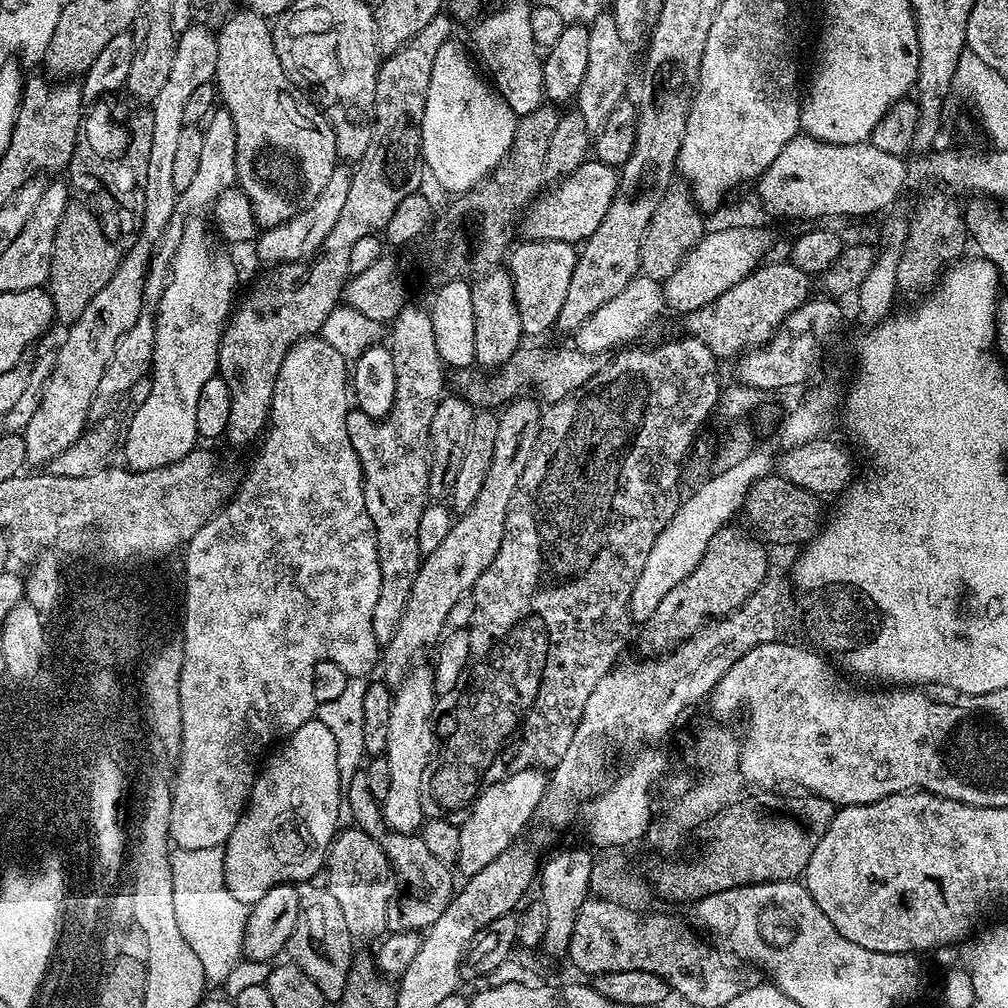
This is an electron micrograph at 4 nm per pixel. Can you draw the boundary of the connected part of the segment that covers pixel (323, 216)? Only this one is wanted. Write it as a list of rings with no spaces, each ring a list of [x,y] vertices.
[[[337,163],[330,179],[326,182],[326,187],[318,194],[310,204],[303,208],[298,215],[288,220],[278,227],[265,229],[255,241],[256,256],[264,264],[295,264],[307,261],[319,252],[321,245],[324,244],[327,234],[334,228],[338,217],[342,214],[343,205],[346,203],[347,193],[352,182],[352,171],[349,165]]]

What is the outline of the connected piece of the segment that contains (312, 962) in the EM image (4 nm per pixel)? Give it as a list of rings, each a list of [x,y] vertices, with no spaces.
[[[328,887],[307,888],[300,893],[298,923],[294,925],[294,934],[290,934],[286,952],[292,955],[289,956],[291,963],[299,966],[302,974],[306,974],[306,978],[322,990],[325,1001],[339,1002],[346,990],[346,978],[354,959],[354,938],[350,934],[350,926],[346,926],[346,918],[338,907],[338,901],[334,894],[330,894]]]

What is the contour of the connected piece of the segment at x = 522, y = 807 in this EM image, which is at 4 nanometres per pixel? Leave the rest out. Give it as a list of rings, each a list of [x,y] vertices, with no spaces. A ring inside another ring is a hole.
[[[527,768],[513,772],[503,778],[493,779],[487,790],[473,802],[470,816],[459,825],[458,858],[456,864],[464,871],[465,877],[478,874],[478,870],[490,866],[498,854],[505,852],[521,839],[524,827],[533,823],[538,806],[544,800],[544,791],[548,788],[547,771]]]

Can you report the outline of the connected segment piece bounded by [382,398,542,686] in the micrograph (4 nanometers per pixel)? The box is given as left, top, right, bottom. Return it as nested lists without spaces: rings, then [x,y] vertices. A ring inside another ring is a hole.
[[[528,399],[509,400],[499,409],[494,458],[478,499],[470,510],[459,513],[445,540],[438,542],[438,547],[421,559],[414,587],[410,589],[410,598],[406,598],[406,610],[402,610],[402,622],[398,622],[394,638],[390,638],[390,642],[382,648],[382,680],[389,686],[401,684],[408,673],[417,667],[419,660],[416,659],[445,635],[450,609],[458,606],[458,602],[471,593],[486,566],[494,562],[498,546],[502,546],[506,514],[510,510],[514,490],[518,490],[518,482],[522,482],[522,470],[526,470],[526,462],[532,457],[540,433],[541,405],[535,399]]]

